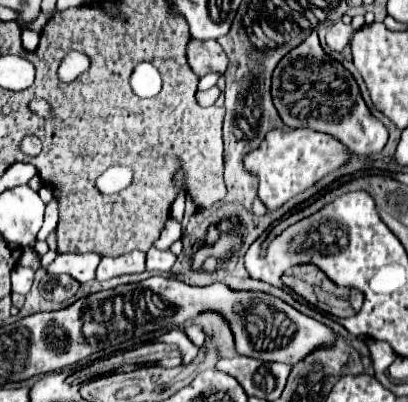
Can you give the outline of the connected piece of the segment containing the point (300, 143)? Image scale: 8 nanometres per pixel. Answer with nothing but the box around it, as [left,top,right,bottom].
[244,128,350,210]

